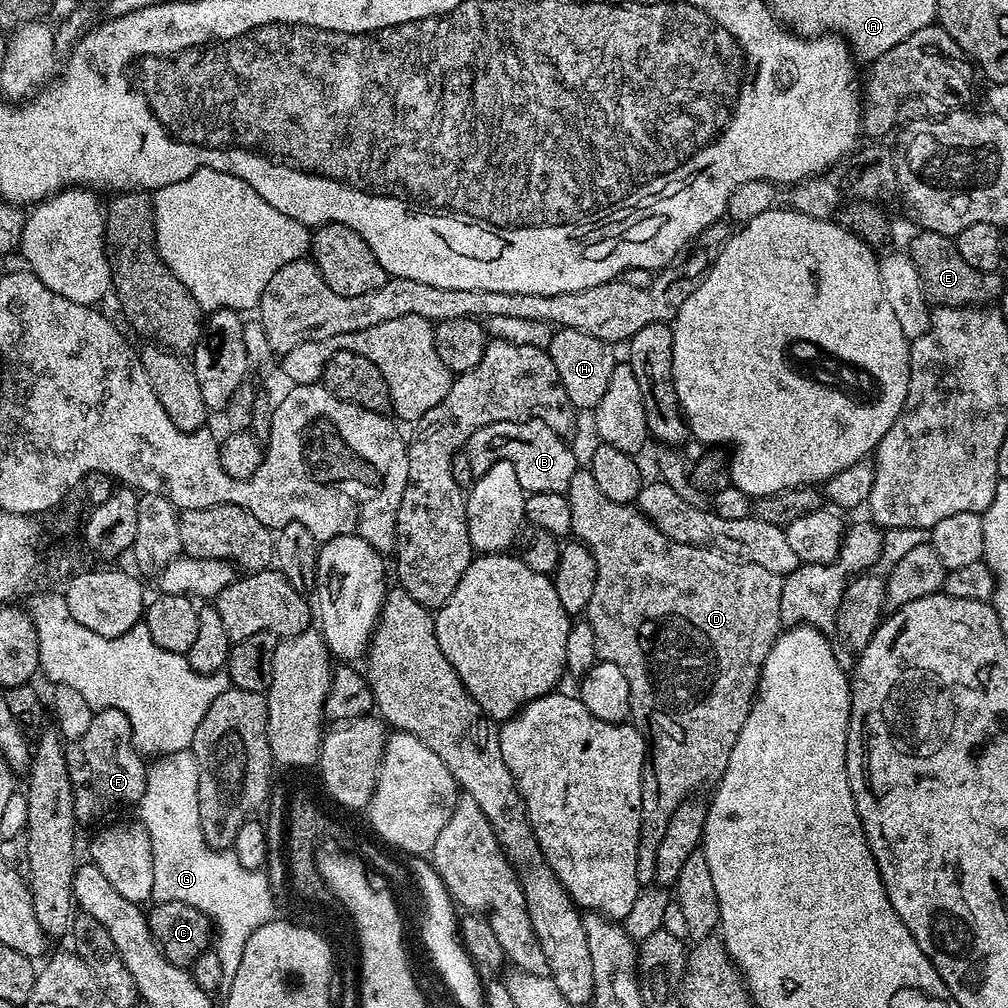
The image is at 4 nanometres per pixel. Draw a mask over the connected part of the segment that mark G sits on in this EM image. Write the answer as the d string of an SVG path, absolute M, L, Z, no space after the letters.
M191 751L175 752L153 759L147 765L146 790L138 805L139 823L149 834L153 854L153 901L182 902L194 906L207 914L214 929L214 951L218 954L218 962L222 962L222 974L231 978L242 962L242 953L246 950L246 942L250 942L250 934L258 930L258 926L267 924L273 919L272 888L263 875L263 871L246 869L238 862L231 850L217 850L206 842L202 834L202 822L198 814L198 760L192 757Z

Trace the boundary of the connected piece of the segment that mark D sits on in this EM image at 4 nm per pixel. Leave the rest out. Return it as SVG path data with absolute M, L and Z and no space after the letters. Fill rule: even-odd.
M577 470L574 478L570 478L570 486L566 493L570 502L570 518L575 539L585 544L594 554L594 562L598 570L598 578L594 582L594 594L588 603L586 619L594 630L594 646L600 660L614 662L622 674L626 674L626 683L630 686L630 717L631 723L644 735L646 741L646 775L642 782L642 822L638 838L638 854L636 855L636 877L641 886L648 886L656 879L654 862L656 851L662 842L662 834L666 834L666 826L670 826L670 814L678 810L684 800L689 799L703 784L711 785L719 781L720 775L726 770L726 762L730 762L730 750L734 750L734 742L738 742L738 734L742 730L742 722L746 722L752 701L756 698L756 687L760 685L762 666L774 646L776 637L781 635L780 603L782 602L783 576L772 576L770 582L760 580L762 573L756 564L747 564L741 560L732 560L713 548L699 548L693 544L674 542L666 538L652 525L651 520L644 517L643 512L632 504L610 502L602 490L598 490L598 482L594 482L591 471ZM740 576L740 584L734 581Z

